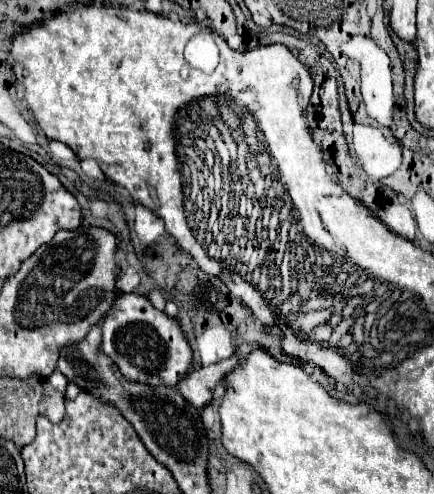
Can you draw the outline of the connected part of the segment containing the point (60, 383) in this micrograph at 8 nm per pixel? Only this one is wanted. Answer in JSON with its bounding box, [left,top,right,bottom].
[48,369,68,395]

